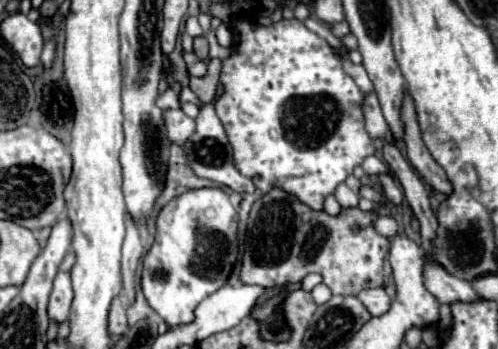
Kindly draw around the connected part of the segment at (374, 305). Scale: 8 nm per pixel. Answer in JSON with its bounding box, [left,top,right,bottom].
[358,287,392,315]

